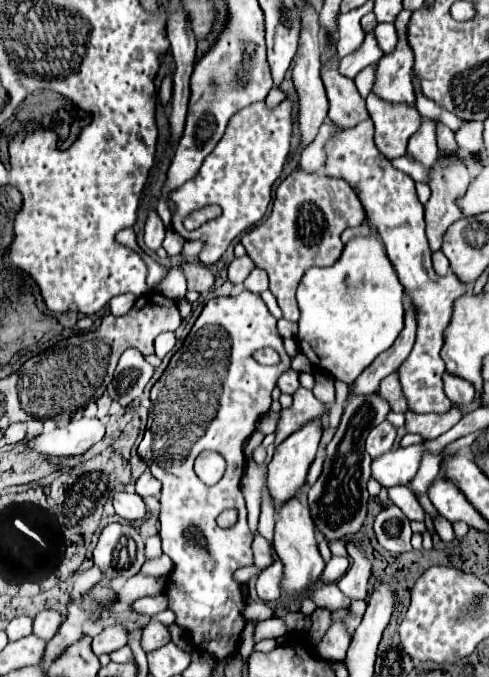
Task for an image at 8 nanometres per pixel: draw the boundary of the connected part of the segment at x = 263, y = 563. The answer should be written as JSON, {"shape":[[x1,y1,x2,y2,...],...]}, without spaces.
{"shape":[[255,535,255,541,253,541,253,565,259,567,259,569,265,569,271,563,273,563,271,545,261,535]]}

